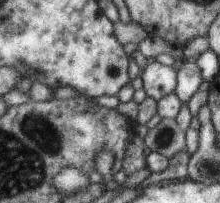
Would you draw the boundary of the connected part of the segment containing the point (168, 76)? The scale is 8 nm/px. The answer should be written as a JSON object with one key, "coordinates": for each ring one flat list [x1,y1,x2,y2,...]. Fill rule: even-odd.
{"coordinates":[[158,61,146,65,141,77,143,78,144,95,154,98,157,102,164,95,174,93,177,87,177,71]]}

